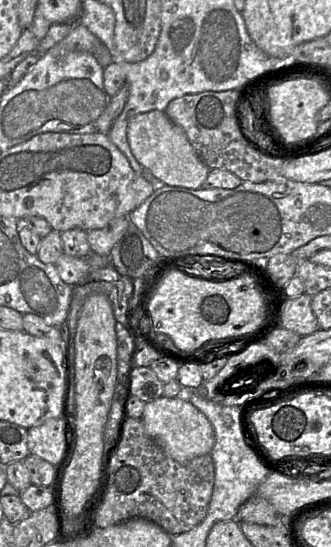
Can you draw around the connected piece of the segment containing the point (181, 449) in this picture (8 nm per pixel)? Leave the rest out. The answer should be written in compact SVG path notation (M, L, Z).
M162 396L146 402L141 420L146 433L176 462L188 463L210 454L214 447L215 433L211 423L185 396Z

